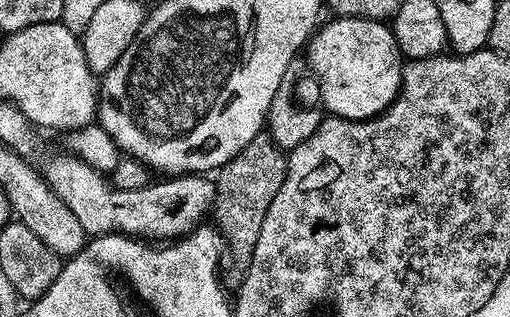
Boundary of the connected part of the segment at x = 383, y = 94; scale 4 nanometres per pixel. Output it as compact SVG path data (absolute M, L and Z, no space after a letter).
M337 16L330 24L324 24L314 31L307 45L309 64L313 67L314 74L321 79L320 103L324 111L345 120L372 120L381 115L401 89L403 57L397 48L392 27L379 20L364 20L354 16Z

